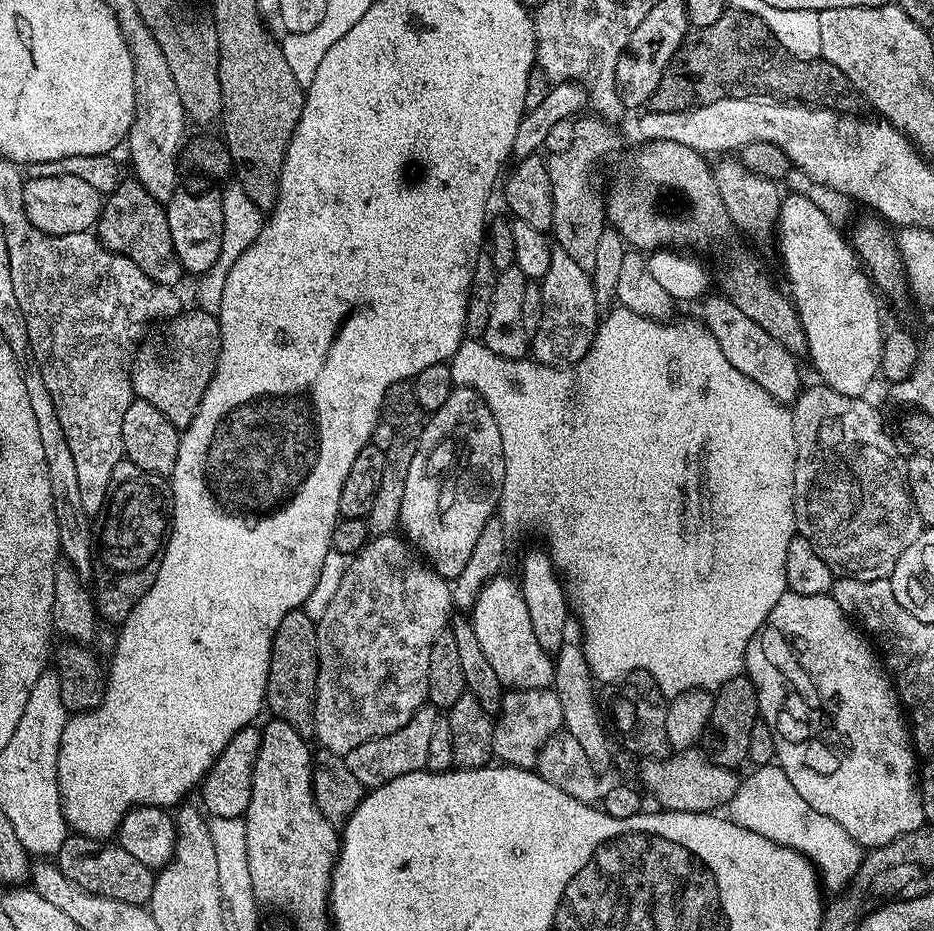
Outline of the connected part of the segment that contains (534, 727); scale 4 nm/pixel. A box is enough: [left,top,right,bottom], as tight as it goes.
[492,687,563,769]

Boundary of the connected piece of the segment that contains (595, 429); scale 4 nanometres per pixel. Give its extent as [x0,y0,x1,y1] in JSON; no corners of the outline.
[448,306,796,698]

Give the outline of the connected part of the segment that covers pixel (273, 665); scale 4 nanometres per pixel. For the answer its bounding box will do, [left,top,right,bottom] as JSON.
[266,610,318,738]

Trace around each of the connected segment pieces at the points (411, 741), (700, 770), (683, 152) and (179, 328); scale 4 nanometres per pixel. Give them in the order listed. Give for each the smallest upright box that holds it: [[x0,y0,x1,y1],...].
[[343,706,437,790],[640,747,742,813],[606,140,733,254],[132,310,220,428]]

